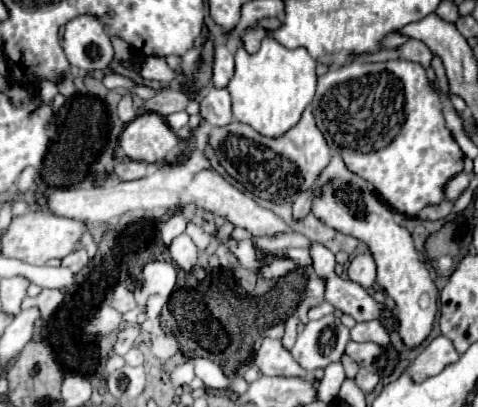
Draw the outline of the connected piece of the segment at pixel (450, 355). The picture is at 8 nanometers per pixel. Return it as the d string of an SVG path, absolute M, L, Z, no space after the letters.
M437 336L415 360L411 360L403 374L407 374L413 382L423 382L425 378L439 374L445 366L457 360L459 356L453 342L449 342L445 336Z

